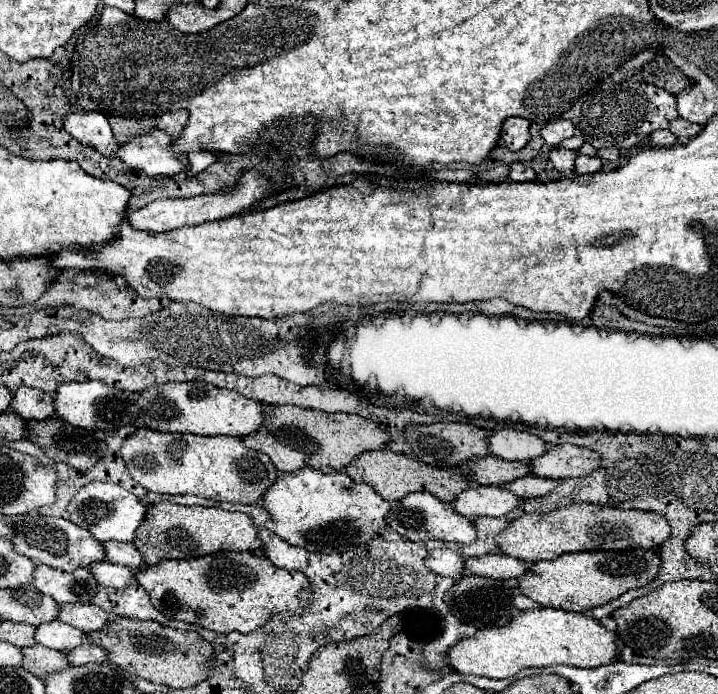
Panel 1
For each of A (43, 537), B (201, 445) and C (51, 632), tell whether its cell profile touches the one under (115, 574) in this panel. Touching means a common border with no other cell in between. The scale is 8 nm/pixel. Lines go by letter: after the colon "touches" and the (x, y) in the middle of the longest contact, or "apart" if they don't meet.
A: touches (95, 562)
B: apart
C: apart

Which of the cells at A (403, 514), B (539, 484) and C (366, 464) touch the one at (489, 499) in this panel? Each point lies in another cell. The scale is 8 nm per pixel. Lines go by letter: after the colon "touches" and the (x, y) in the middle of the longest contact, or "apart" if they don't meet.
A: touches (459, 512)
B: touches (512, 492)
C: touches (459, 493)

